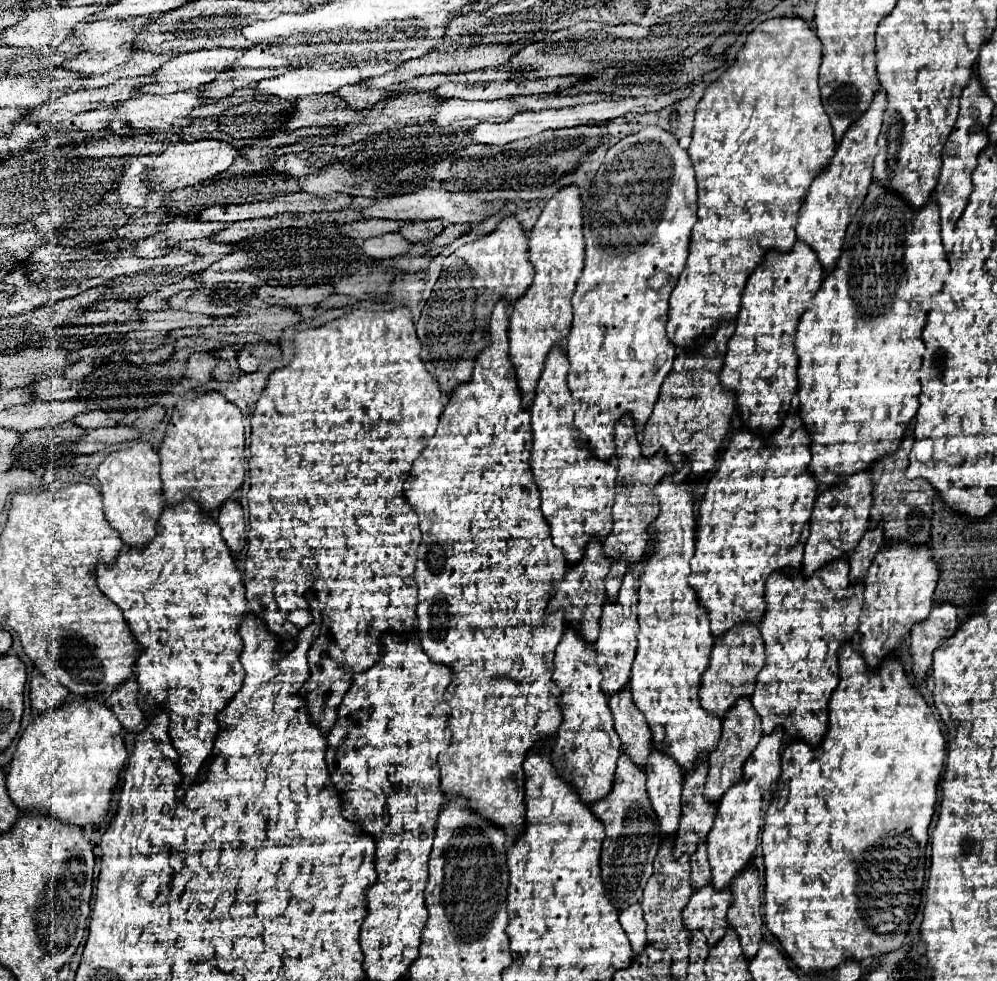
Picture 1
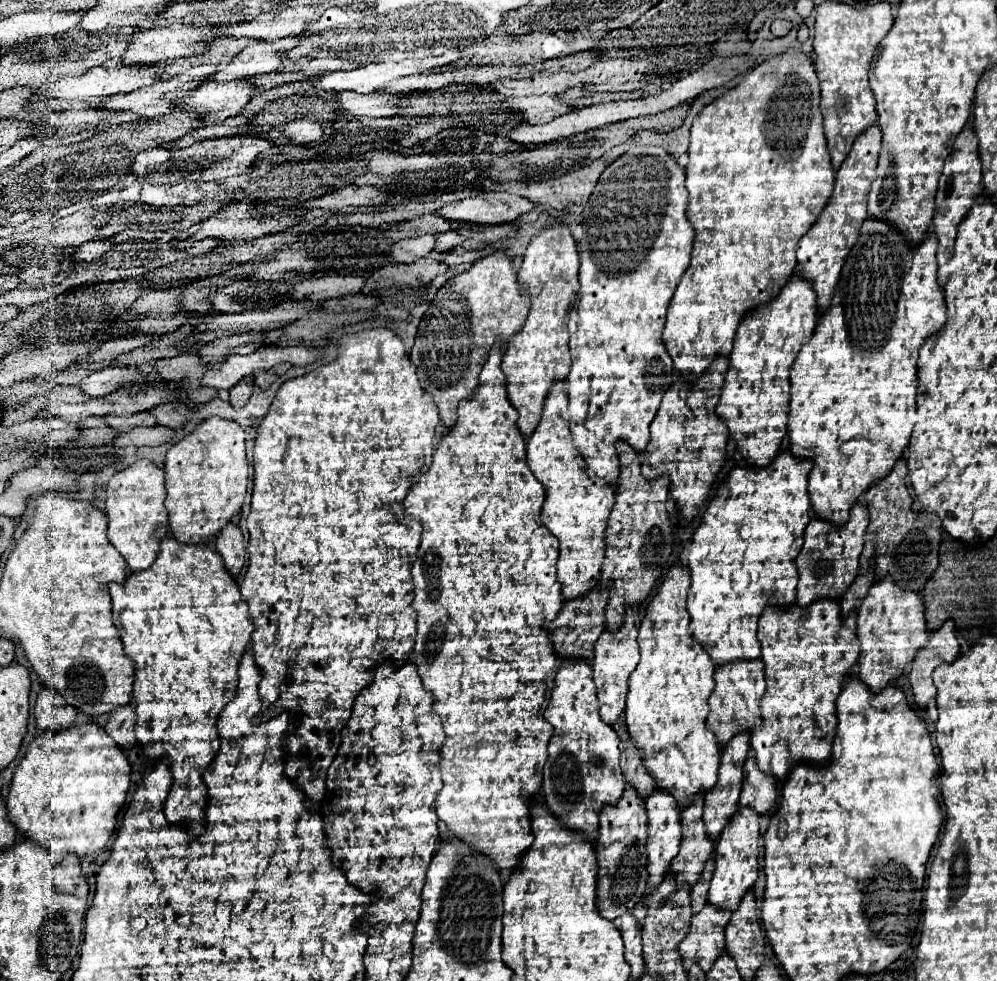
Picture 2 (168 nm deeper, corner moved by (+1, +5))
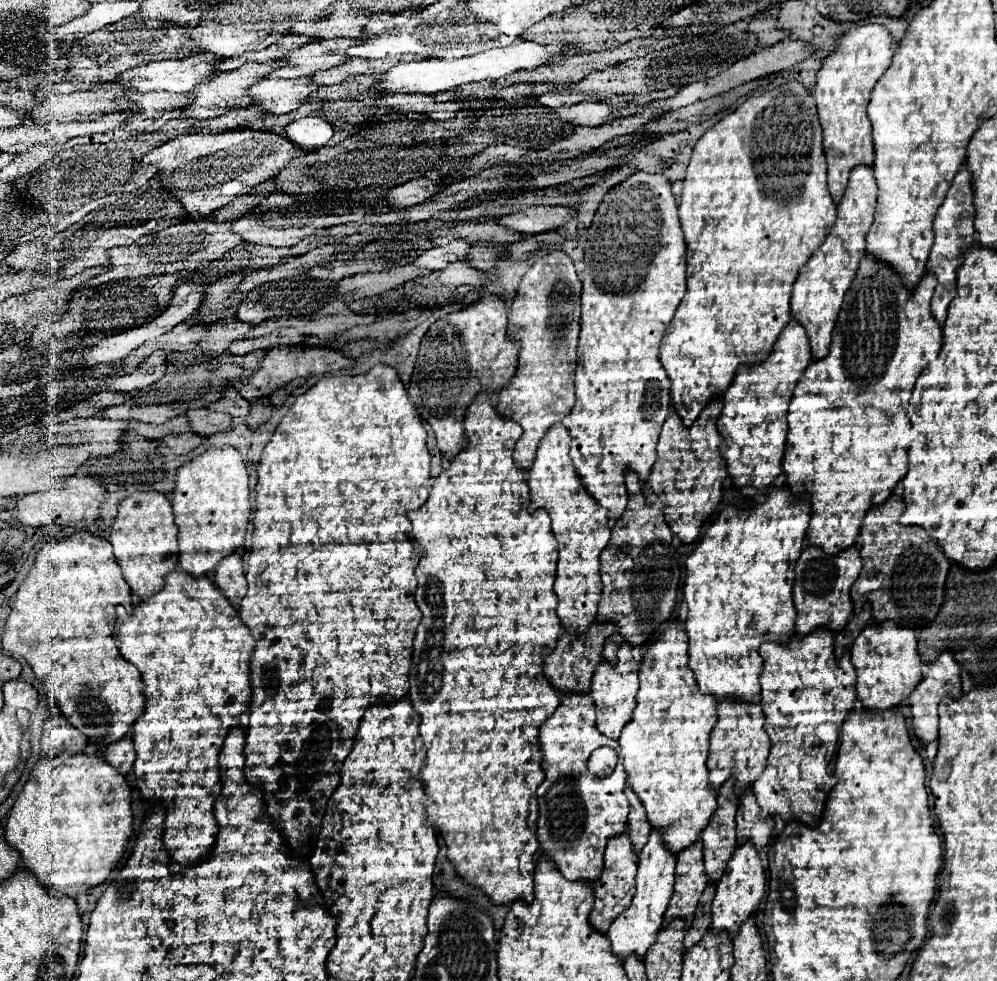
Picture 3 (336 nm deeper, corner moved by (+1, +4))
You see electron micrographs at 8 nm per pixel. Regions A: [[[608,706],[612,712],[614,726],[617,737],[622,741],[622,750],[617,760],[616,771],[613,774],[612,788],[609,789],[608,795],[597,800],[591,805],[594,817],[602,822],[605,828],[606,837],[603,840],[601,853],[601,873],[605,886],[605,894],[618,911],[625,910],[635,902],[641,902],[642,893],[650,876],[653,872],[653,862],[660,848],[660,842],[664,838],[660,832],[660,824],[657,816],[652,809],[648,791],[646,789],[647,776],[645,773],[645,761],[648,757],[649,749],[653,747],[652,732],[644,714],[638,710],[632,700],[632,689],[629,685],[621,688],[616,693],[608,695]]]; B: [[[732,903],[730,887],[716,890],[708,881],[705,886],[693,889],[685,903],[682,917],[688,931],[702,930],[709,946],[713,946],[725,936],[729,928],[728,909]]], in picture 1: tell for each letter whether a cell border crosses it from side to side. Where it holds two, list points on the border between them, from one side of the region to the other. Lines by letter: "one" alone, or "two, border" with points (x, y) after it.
A: two, border (622, 750), (632, 760), (643, 768)
B: one

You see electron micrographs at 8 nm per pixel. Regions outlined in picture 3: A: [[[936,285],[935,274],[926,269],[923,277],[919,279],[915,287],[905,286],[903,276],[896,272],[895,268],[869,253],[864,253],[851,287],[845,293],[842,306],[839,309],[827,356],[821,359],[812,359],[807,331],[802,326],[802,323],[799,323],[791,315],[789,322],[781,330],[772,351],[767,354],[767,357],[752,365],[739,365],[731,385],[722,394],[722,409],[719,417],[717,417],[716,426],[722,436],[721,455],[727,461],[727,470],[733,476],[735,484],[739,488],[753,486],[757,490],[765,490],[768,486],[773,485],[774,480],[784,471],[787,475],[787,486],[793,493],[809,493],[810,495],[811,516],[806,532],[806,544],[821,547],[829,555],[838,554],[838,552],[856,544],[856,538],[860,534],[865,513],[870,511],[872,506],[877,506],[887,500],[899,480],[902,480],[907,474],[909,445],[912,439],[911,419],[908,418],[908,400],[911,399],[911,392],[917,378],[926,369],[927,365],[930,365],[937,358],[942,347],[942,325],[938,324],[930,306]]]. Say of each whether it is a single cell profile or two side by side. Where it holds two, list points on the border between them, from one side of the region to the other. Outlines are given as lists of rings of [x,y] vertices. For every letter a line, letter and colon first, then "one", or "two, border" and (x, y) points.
A: two, border (813, 360), (795, 383), (788, 403), (782, 470)

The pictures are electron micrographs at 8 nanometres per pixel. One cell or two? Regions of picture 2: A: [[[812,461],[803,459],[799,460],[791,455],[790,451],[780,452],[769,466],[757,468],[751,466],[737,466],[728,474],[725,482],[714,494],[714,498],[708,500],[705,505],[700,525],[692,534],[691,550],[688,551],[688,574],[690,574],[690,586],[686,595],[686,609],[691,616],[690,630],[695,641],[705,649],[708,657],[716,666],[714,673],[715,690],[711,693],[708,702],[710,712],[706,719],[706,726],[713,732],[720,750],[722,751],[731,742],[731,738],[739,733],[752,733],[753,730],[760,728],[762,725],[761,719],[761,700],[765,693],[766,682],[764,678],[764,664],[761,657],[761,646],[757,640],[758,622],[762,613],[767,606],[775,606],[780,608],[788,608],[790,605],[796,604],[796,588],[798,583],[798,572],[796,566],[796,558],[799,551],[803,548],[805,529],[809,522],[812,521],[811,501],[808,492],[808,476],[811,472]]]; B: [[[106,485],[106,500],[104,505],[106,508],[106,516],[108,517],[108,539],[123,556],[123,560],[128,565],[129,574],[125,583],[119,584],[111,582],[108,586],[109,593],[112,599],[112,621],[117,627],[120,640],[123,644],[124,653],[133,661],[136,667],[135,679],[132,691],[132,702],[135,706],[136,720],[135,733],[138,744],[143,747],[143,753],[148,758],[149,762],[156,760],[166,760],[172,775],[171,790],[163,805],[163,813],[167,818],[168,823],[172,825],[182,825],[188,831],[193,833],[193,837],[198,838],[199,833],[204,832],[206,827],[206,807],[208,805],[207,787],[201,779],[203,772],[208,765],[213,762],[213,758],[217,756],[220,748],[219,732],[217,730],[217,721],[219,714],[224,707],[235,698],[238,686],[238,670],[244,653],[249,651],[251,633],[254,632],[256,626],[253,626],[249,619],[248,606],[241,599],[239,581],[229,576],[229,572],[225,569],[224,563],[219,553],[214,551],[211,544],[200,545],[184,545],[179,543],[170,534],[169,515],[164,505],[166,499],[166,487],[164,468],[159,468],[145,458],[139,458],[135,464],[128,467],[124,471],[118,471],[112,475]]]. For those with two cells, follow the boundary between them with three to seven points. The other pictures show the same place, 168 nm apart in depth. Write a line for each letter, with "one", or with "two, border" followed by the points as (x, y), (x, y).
A: two, border (759, 658), (734, 660), (716, 667)
B: two, border (170, 535), (159, 544), (156, 559), (148, 568), (129, 573)

